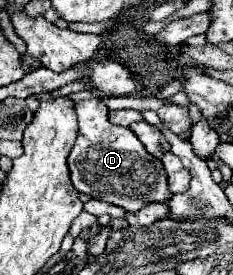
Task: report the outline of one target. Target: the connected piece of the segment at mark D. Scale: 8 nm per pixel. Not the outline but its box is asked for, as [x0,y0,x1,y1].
[67,99,173,213]

